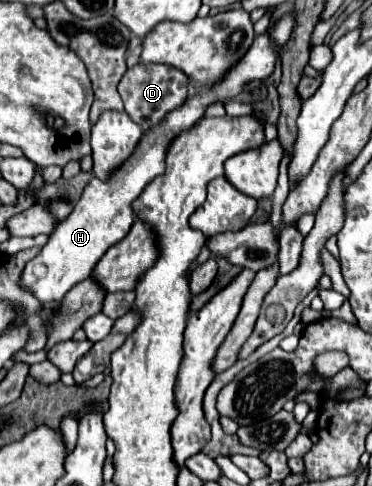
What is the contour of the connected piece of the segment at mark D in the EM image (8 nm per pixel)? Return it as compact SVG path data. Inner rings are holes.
M138 63L136 67L128 69L118 85L118 91L124 101L124 109L130 115L134 123L138 123L142 129L150 129L158 125L166 113L178 109L186 97L188 97L188 77L170 65L158 65L158 63Z

